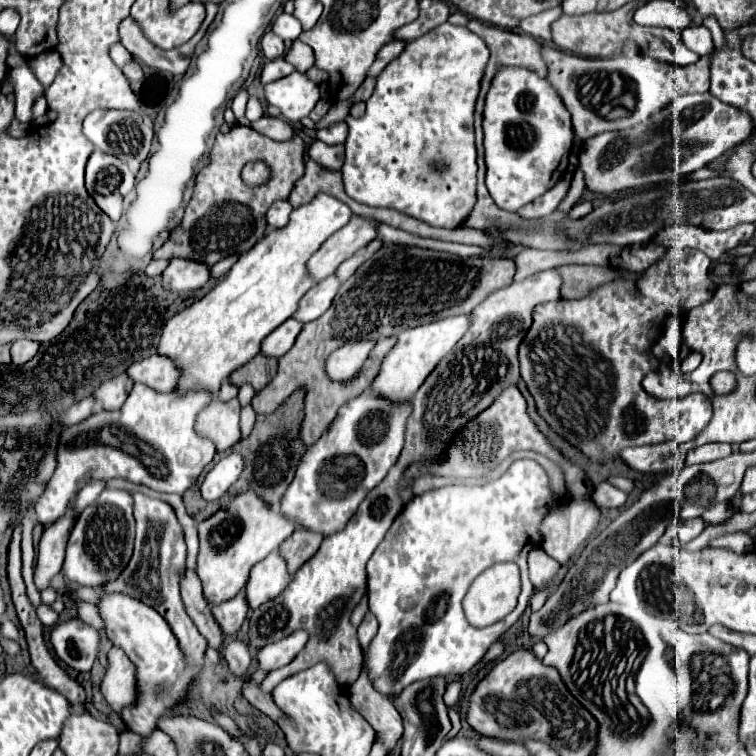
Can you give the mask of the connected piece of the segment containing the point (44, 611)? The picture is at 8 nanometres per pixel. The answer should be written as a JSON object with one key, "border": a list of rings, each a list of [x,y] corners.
{"border":[[[42,604],[42,606],[36,608],[36,612],[38,612],[38,618],[42,620],[42,624],[44,624],[46,628],[54,628],[54,626],[56,626],[56,622],[58,622],[58,614],[56,614],[50,606]]]}

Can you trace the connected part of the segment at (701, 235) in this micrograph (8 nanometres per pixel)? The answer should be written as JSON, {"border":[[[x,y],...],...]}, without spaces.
{"border":[[[742,224],[732,230],[712,232],[694,226],[672,226],[658,232],[656,242],[667,248],[693,248],[704,252],[710,260],[718,260],[728,250],[736,248],[740,242],[750,240],[754,232],[754,224]]]}

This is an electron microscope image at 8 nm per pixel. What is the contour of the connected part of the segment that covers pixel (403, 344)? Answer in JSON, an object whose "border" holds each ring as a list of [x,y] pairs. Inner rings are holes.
{"border":[[[460,314],[460,316],[450,316],[440,322],[424,324],[418,328],[404,330],[398,336],[398,342],[394,348],[386,354],[382,360],[380,374],[376,376],[372,388],[382,396],[390,396],[390,400],[406,400],[408,396],[414,396],[420,384],[426,380],[426,376],[434,370],[434,366],[456,346],[456,342],[468,332],[470,328],[470,314]]]}

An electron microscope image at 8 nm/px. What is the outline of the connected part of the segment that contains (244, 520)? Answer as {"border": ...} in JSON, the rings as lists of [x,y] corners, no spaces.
{"border":[[[254,492],[236,494],[228,506],[214,512],[208,520],[198,524],[200,534],[200,554],[198,554],[198,578],[202,580],[204,598],[210,606],[236,596],[248,582],[248,572],[270,552],[278,550],[280,544],[294,532],[294,520],[286,520],[280,508],[272,508],[254,496]]]}

